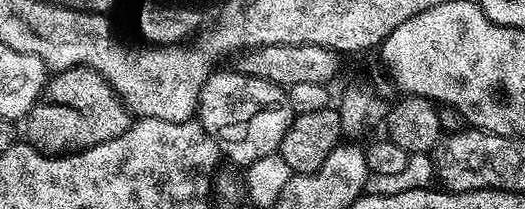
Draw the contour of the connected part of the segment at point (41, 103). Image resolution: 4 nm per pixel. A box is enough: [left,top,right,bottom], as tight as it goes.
[23,66,130,156]

